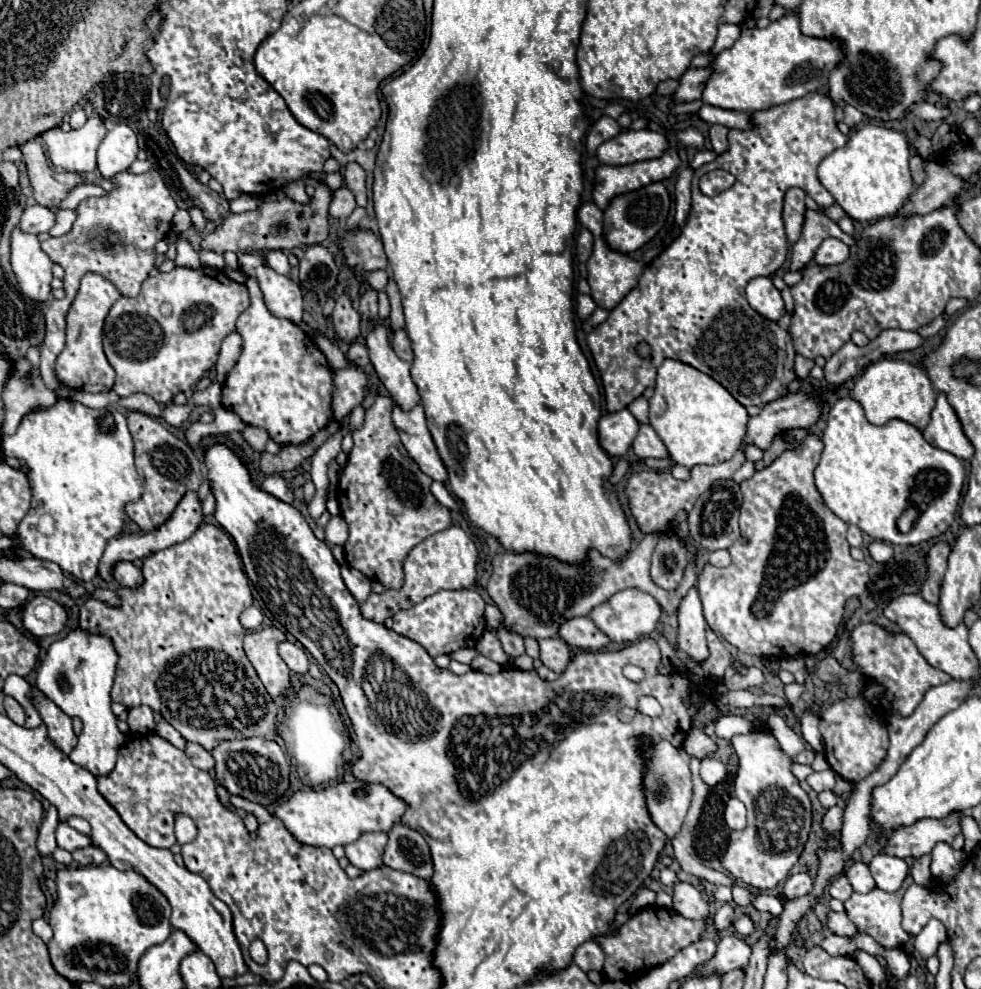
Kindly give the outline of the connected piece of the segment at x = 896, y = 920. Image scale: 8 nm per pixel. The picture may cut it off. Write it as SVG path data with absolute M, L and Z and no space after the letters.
M906 876L906 880L904 880L904 884L900 886L900 890L894 892L894 894L884 892L884 890L880 890L880 888L874 888L874 890L868 892L868 894L858 894L858 892L854 892L854 894L844 902L844 906L846 906L848 918L856 924L858 932L870 934L874 940L878 940L878 942L880 942L882 946L886 946L886 948L902 948L902 946L910 940L910 936L908 936L908 934L902 930L902 926L900 926L900 922L902 922L900 900L902 900L902 896L904 896L904 892L906 892L906 888L908 888L910 884L912 884L912 876Z

